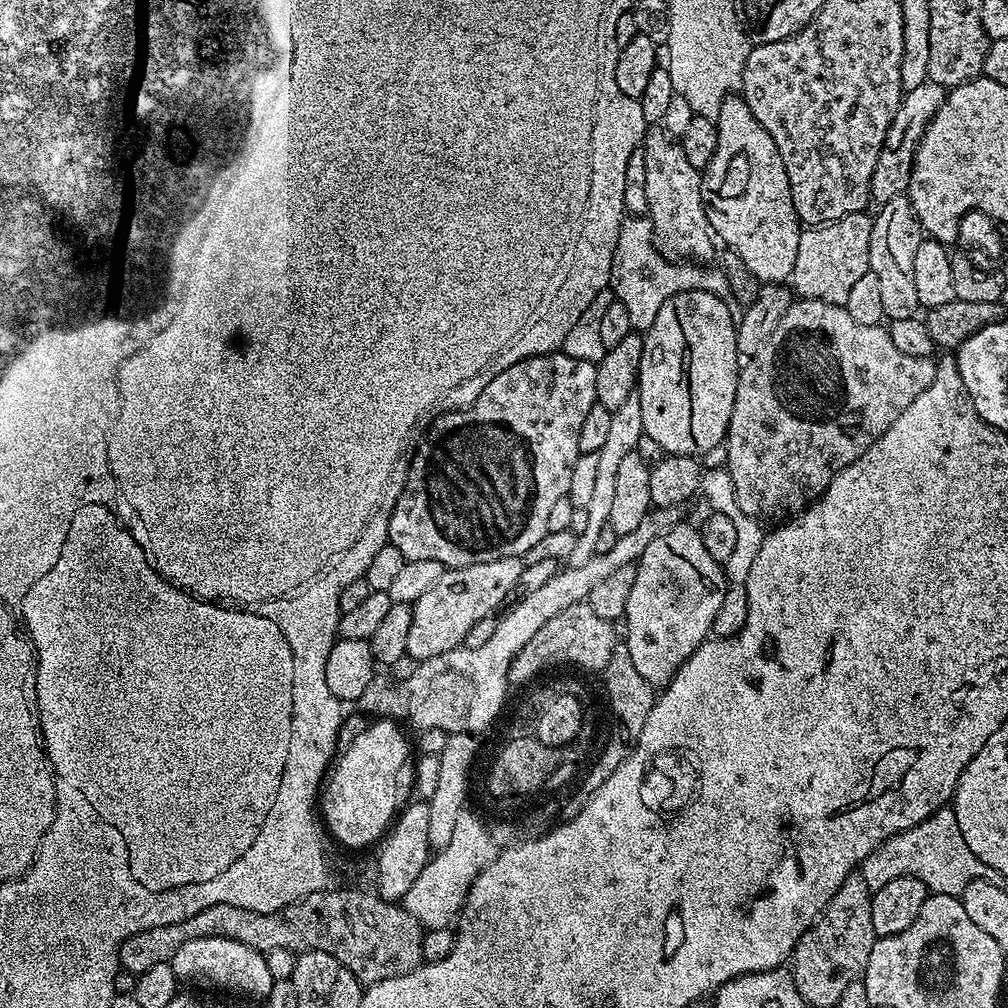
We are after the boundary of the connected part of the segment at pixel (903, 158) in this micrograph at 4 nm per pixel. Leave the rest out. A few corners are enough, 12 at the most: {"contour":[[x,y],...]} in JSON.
{"contour":[[905,91],[870,178],[877,205],[907,193],[916,147],[946,95]]}

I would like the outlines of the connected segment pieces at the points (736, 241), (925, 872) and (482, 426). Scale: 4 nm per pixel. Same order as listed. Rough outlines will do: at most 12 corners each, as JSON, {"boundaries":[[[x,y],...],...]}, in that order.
{"boundaries":[[[725,96],[700,178],[709,229],[787,281],[802,221],[782,154]],[[951,807],[891,836],[858,875],[872,893],[917,876],[937,896],[981,879]],[[596,364],[441,412],[386,526],[405,561],[523,557],[570,490]]]}

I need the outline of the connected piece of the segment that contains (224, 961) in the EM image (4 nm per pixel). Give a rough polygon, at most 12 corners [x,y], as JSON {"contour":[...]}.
{"contour":[[194,938],[171,962],[177,981],[266,998],[263,952]]}

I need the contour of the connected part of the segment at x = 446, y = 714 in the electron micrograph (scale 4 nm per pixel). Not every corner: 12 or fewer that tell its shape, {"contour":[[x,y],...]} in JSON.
{"contour":[[653,507],[610,550],[561,567],[497,619],[484,645],[419,661],[413,729],[484,727],[522,646],[681,523]]}

